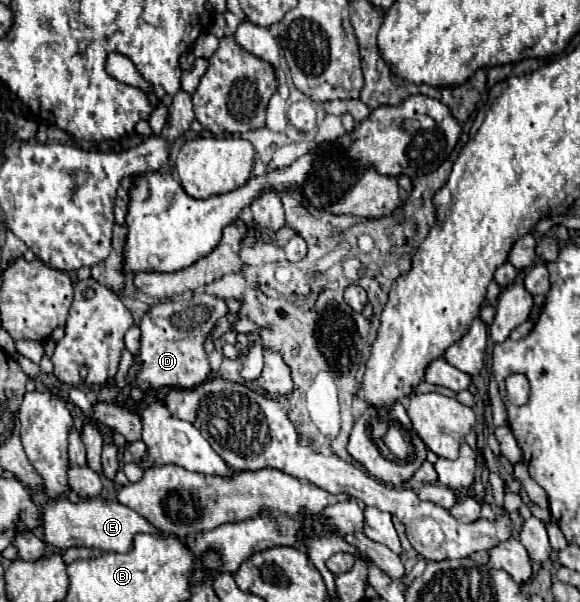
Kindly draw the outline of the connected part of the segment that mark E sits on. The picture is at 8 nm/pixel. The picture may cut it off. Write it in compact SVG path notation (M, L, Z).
M64 497L56 499L56 501L48 501L44 505L44 513L42 513L42 527L44 527L44 541L58 549L84 545L84 547L114 551L114 553L128 553L132 549L134 535L138 535L138 533L162 535L148 519L144 519L130 507L126 507L118 501L100 499L100 497L84 499L80 503L70 503Z

